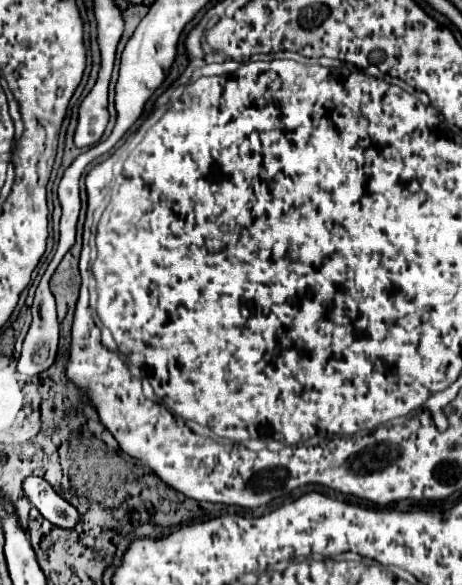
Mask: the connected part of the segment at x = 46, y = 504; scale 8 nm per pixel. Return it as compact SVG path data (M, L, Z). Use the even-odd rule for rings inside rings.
M27 477L23 483L27 499L39 509L39 513L61 529L73 529L79 523L79 511L67 503L53 487L41 477Z

